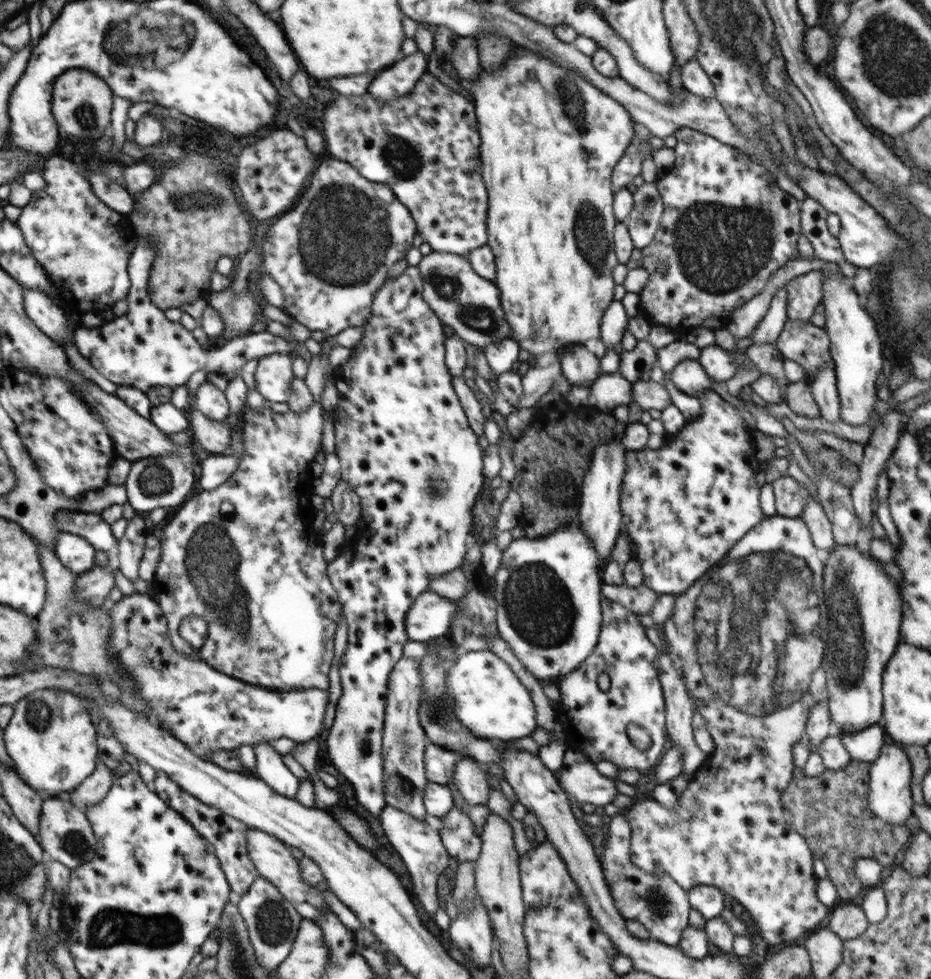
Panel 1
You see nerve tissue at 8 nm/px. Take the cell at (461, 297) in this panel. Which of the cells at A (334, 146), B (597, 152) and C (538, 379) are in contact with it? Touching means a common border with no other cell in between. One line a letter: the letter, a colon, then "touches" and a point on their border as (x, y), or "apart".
A: touches (449, 252)
B: touches (502, 308)
C: apart

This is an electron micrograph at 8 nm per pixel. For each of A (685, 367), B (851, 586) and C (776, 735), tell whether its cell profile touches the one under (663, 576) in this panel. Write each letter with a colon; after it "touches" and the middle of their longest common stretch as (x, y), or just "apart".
A: touches (704, 392)
B: apart
C: touches (722, 558)

